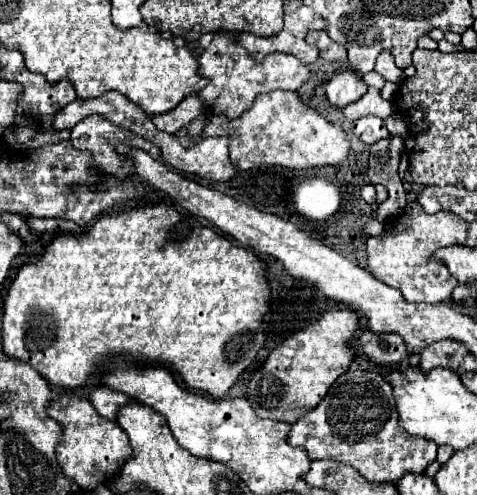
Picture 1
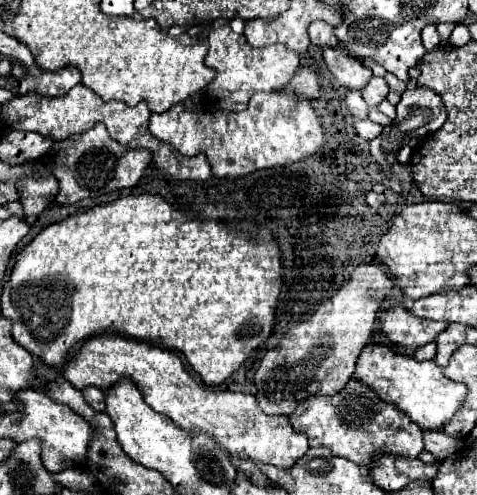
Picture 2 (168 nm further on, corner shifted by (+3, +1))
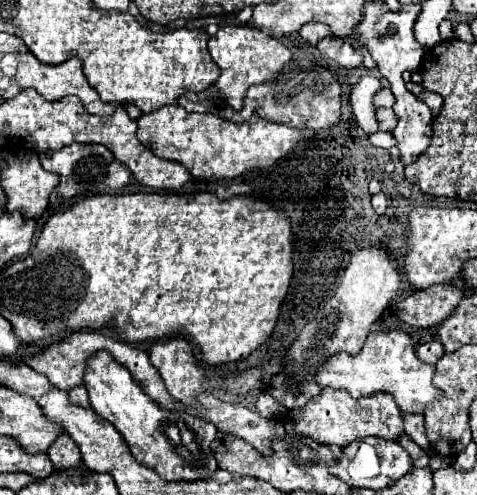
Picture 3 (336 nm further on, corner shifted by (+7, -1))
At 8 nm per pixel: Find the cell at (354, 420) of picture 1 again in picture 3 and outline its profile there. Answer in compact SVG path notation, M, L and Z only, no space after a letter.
M323 388L319 396L309 400L305 406L289 410L285 418L285 430L289 434L303 434L313 438L319 444L335 444L339 448L345 448L353 440L361 440L367 436L379 436L385 440L397 440L397 436L403 432L403 420L399 414L399 408L393 400L393 396L381 392L365 398L353 400L345 390L333 390Z

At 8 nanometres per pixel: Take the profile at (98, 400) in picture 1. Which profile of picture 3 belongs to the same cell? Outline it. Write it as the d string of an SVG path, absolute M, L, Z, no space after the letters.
M77 386L73 390L69 390L69 400L73 406L81 406L81 408L89 408L89 398L87 398L87 390L83 386Z

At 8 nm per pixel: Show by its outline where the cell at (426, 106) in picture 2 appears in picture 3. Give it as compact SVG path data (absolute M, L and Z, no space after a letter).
M421 90L421 92L419 92L419 98L421 98L429 108L435 108L435 116L437 116L437 112L439 112L441 106L443 106L443 98L441 98L439 94L429 92L429 90Z

